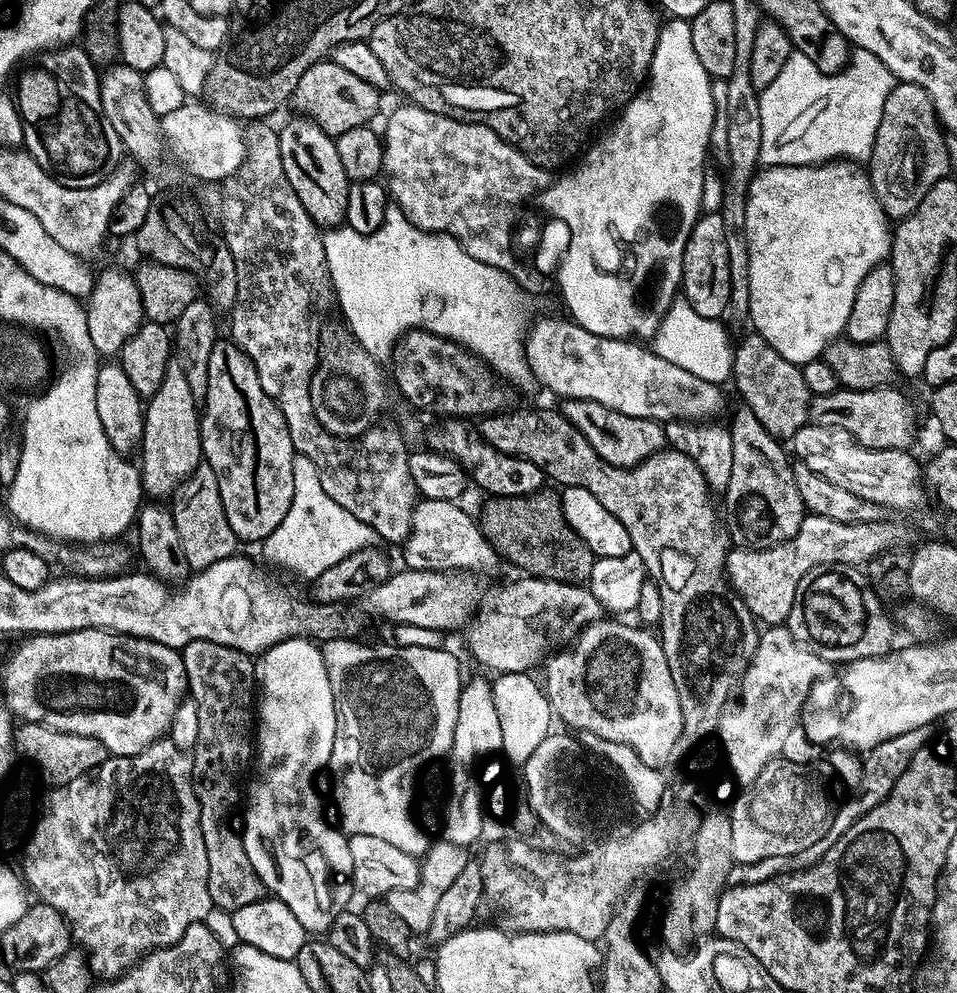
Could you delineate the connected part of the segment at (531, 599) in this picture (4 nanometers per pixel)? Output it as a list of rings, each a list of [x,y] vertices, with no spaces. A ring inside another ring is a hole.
[[[525,575],[524,580],[516,580],[513,584],[504,584],[501,588],[492,588],[484,597],[480,600],[480,605],[475,605],[474,615],[467,621],[466,629],[468,628],[468,648],[472,651],[472,656],[480,664],[485,664],[488,668],[493,668],[493,673],[505,673],[505,672],[528,672],[533,666],[536,659],[545,650],[546,646],[550,645],[552,640],[564,640],[560,642],[569,641],[575,634],[578,634],[581,629],[588,624],[594,624],[597,620],[601,619],[602,607],[598,598],[589,591],[587,587],[578,584],[563,584],[557,580],[542,580],[538,576]]]

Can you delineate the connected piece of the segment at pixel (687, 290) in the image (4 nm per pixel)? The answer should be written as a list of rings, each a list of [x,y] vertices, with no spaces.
[[[714,210],[714,212],[705,211],[698,219],[696,224],[690,230],[690,238],[686,242],[686,250],[682,258],[682,278],[680,283],[682,285],[682,296],[690,302],[690,306],[694,306],[694,310],[703,316],[710,316],[713,318],[723,317],[723,312],[729,311],[728,299],[731,294],[731,278],[728,273],[730,266],[730,253],[726,246],[726,225],[723,221],[721,213]]]

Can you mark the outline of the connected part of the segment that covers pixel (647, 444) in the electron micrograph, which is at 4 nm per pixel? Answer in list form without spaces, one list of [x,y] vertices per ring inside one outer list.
[[[564,400],[562,415],[569,420],[581,434],[598,450],[598,454],[606,462],[619,468],[633,468],[644,460],[663,452],[666,448],[664,424],[650,418],[634,418],[630,414],[622,414],[618,410],[610,410],[602,406],[602,402],[589,400]]]

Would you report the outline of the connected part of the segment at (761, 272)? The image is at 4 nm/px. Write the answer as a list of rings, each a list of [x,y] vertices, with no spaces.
[[[850,162],[761,167],[749,182],[748,201],[745,206],[745,238],[749,246],[750,282],[749,306],[746,316],[747,319],[752,319],[752,324],[756,327],[753,328],[755,335],[766,338],[778,350],[778,354],[782,354],[788,362],[802,366],[811,360],[821,359],[825,348],[844,332],[846,322],[850,318],[850,306],[854,306],[854,294],[858,294],[858,286],[862,286],[862,278],[866,278],[866,274],[870,274],[870,270],[874,270],[889,259],[892,251],[892,234],[890,220],[872,190],[869,173],[863,167],[855,166]]]

